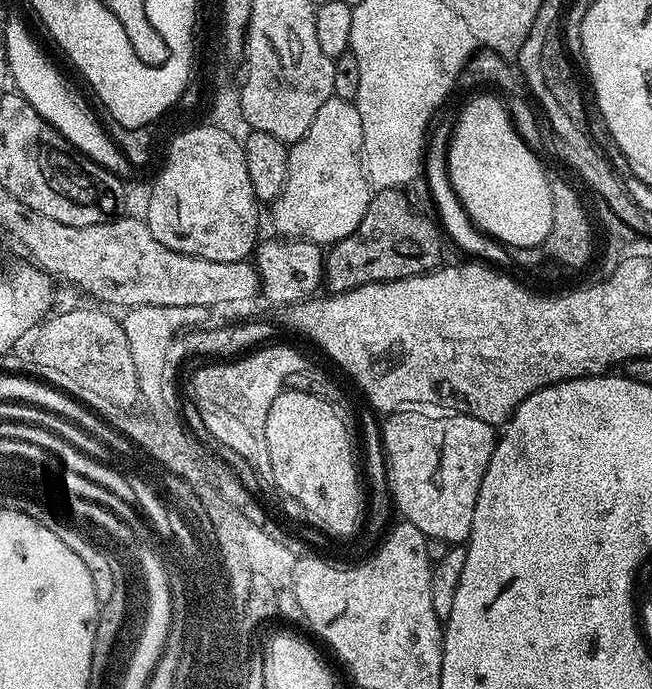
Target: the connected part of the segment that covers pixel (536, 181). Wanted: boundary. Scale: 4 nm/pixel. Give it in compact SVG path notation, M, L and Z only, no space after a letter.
M476 96L461 110L452 145L446 148L448 177L465 210L472 217L472 223L507 247L540 248L550 234L553 221L550 176L544 173L539 158L532 152L535 151L516 133L516 125L506 104L492 96Z

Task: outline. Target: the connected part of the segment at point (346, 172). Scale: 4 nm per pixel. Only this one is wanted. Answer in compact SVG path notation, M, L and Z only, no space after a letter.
M332 96L322 102L322 110L310 122L310 130L288 150L288 177L278 199L271 201L272 224L279 235L297 240L313 240L321 246L337 244L342 238L354 234L362 222L368 204L374 195L364 173L364 151L362 150L362 118L351 100Z

